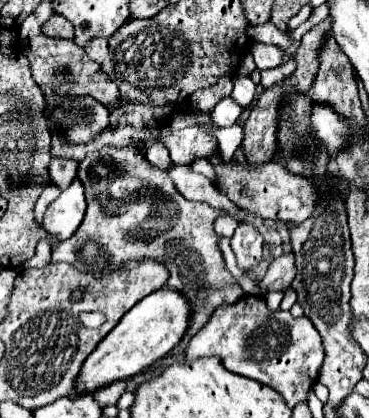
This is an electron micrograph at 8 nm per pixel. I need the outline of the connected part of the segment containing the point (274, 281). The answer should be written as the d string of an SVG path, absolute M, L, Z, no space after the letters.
M283 253L269 265L267 275L261 279L261 287L267 291L283 291L295 279L295 271L295 255Z

